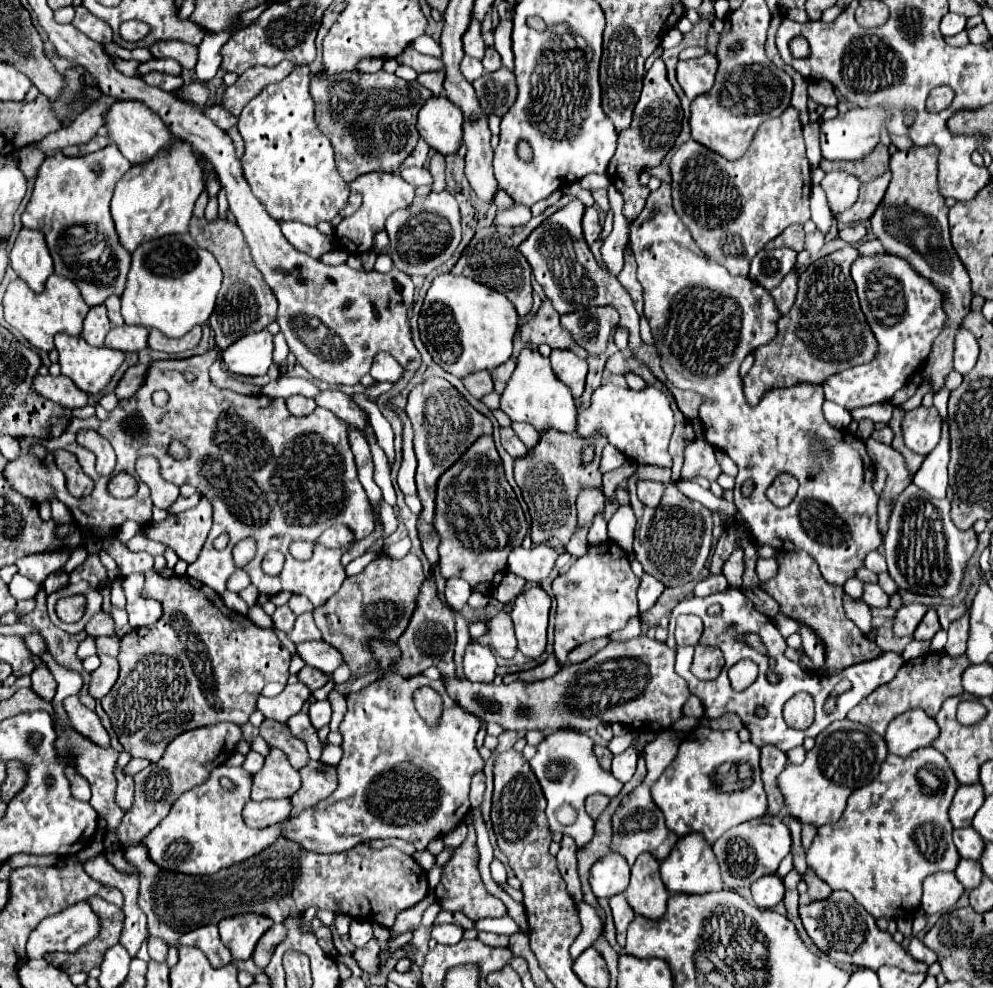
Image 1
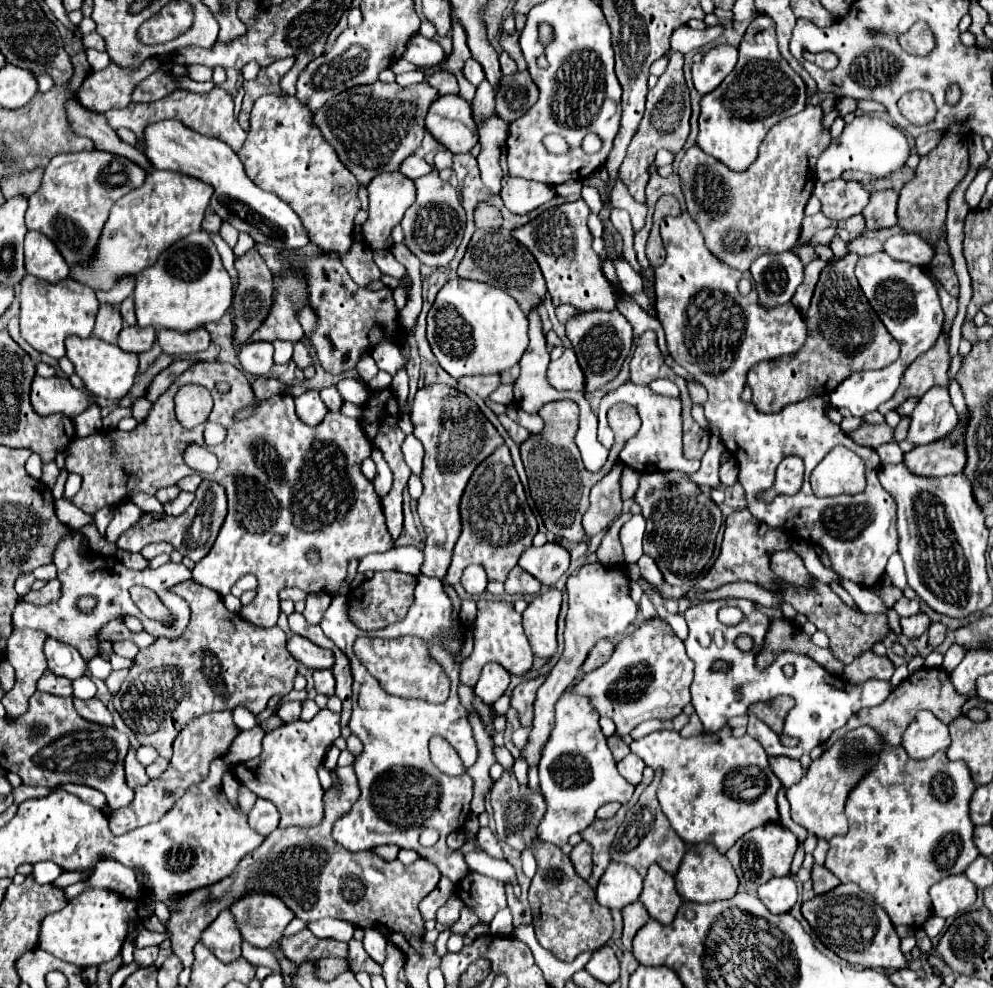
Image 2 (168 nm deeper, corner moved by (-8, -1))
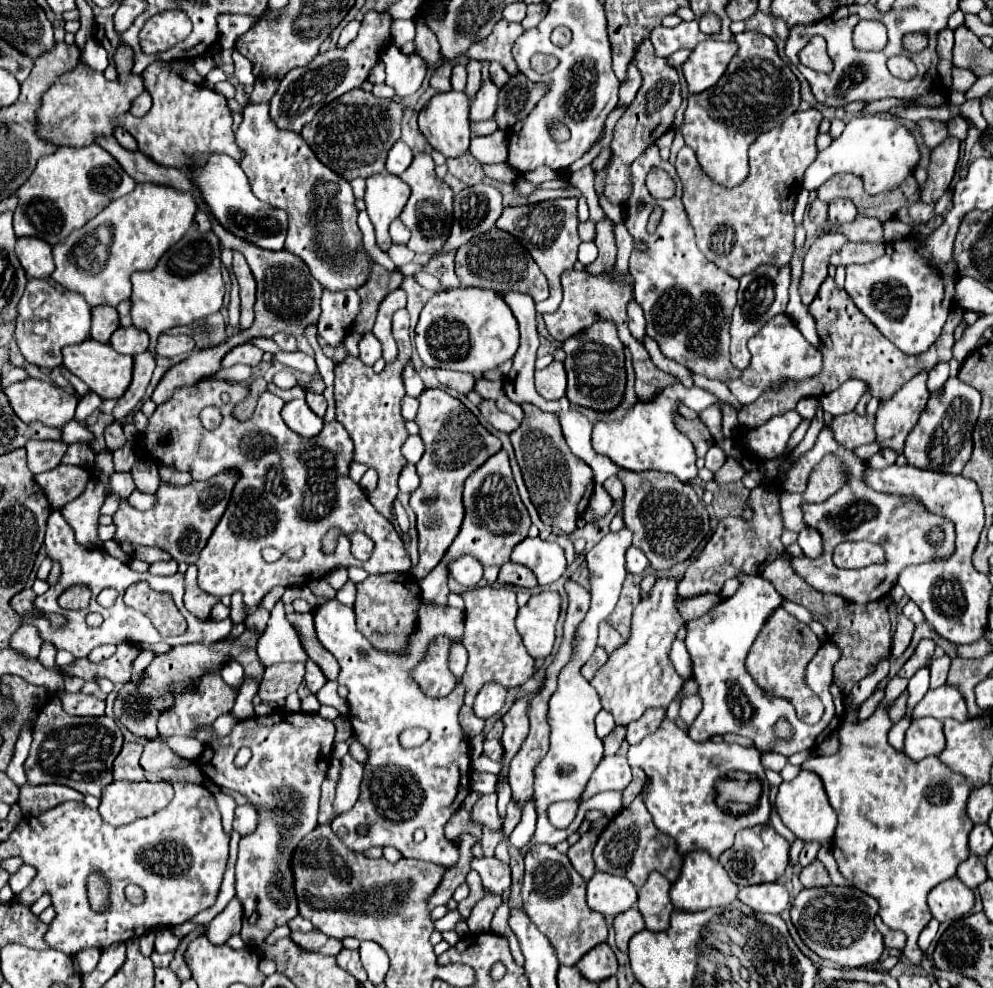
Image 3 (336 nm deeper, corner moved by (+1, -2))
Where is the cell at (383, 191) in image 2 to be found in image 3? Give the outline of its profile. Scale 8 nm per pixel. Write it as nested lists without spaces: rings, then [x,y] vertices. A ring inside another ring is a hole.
[[[378,173],[366,179],[366,211],[376,229],[376,245],[386,251],[392,245],[388,225],[402,213],[410,187],[396,175]]]

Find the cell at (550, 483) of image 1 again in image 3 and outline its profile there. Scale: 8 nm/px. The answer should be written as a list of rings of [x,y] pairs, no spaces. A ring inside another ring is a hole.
[[[524,403],[522,409],[524,421],[516,431],[510,433],[510,441],[514,445],[518,465],[522,467],[530,499],[544,523],[556,525],[566,535],[570,535],[576,529],[576,519],[580,519],[588,507],[594,489],[592,469],[570,451],[560,429],[560,421],[556,421],[552,413],[544,413],[530,403]]]

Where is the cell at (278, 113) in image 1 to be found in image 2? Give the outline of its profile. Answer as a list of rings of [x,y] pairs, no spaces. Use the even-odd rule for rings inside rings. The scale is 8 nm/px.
[[[267,94],[261,96],[251,112],[251,130],[247,132],[247,140],[243,148],[237,152],[239,160],[243,162],[247,176],[265,192],[271,192],[279,196],[283,202],[287,202],[295,214],[305,224],[311,242],[321,246],[325,252],[343,252],[351,244],[351,232],[353,232],[353,220],[359,212],[361,204],[357,198],[359,184],[355,176],[345,168],[345,164],[337,158],[335,150],[327,144],[321,130],[313,124],[313,112],[297,100],[297,96],[277,96]]]

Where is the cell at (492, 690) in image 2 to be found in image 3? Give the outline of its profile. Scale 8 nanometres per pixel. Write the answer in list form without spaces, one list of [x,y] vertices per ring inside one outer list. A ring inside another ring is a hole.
[[[484,685],[484,689],[480,689],[480,693],[476,695],[474,713],[480,719],[490,719],[500,713],[500,709],[504,707],[504,699],[506,689],[502,685]]]

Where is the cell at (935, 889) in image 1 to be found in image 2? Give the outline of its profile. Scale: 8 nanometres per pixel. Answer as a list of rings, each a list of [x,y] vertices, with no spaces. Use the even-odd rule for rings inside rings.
[[[963,874],[945,876],[937,884],[931,886],[929,894],[933,900],[933,912],[941,918],[949,918],[957,912],[965,912],[973,902],[977,888]]]

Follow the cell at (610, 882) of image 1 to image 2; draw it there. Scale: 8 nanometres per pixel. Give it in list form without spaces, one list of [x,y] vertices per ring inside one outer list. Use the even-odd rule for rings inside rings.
[[[611,862],[597,886],[597,902],[607,908],[621,910],[623,906],[635,902],[641,894],[643,878],[635,868],[621,862]]]

